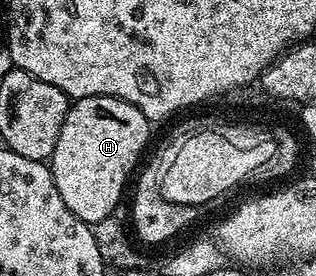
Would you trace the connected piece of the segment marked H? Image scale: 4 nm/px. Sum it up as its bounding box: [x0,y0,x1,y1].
[51,97,151,227]

